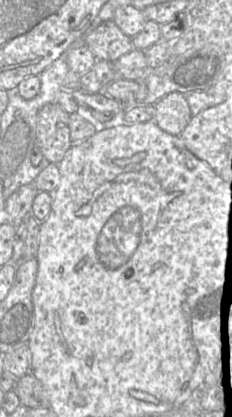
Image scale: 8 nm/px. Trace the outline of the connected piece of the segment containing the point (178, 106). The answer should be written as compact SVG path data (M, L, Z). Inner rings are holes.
M178 92L170 93L155 103L153 120L160 129L180 136L190 122L192 114L186 97Z

